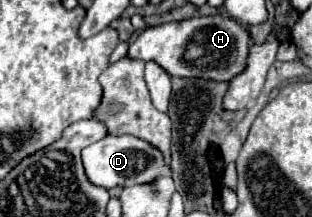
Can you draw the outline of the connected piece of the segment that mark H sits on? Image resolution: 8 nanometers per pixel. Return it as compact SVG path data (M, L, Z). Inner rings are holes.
M195 16L181 22L169 22L145 28L141 36L129 46L129 58L155 60L167 74L177 78L203 78L213 82L229 82L247 66L251 48L249 30L231 16Z

